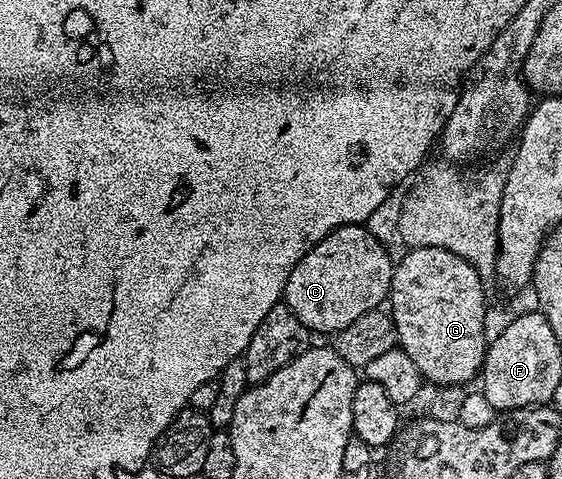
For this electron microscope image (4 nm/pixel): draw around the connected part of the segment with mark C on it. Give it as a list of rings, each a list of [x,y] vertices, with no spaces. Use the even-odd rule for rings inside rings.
[[[348,224],[337,228],[327,234],[327,238],[320,240],[310,252],[303,254],[295,270],[291,270],[291,278],[287,278],[285,283],[283,302],[293,311],[295,318],[299,318],[299,322],[309,328],[310,333],[341,332],[351,326],[355,318],[363,318],[363,314],[378,311],[388,301],[395,260],[394,257],[389,257],[389,252],[381,245],[380,238],[367,229],[365,224]]]

